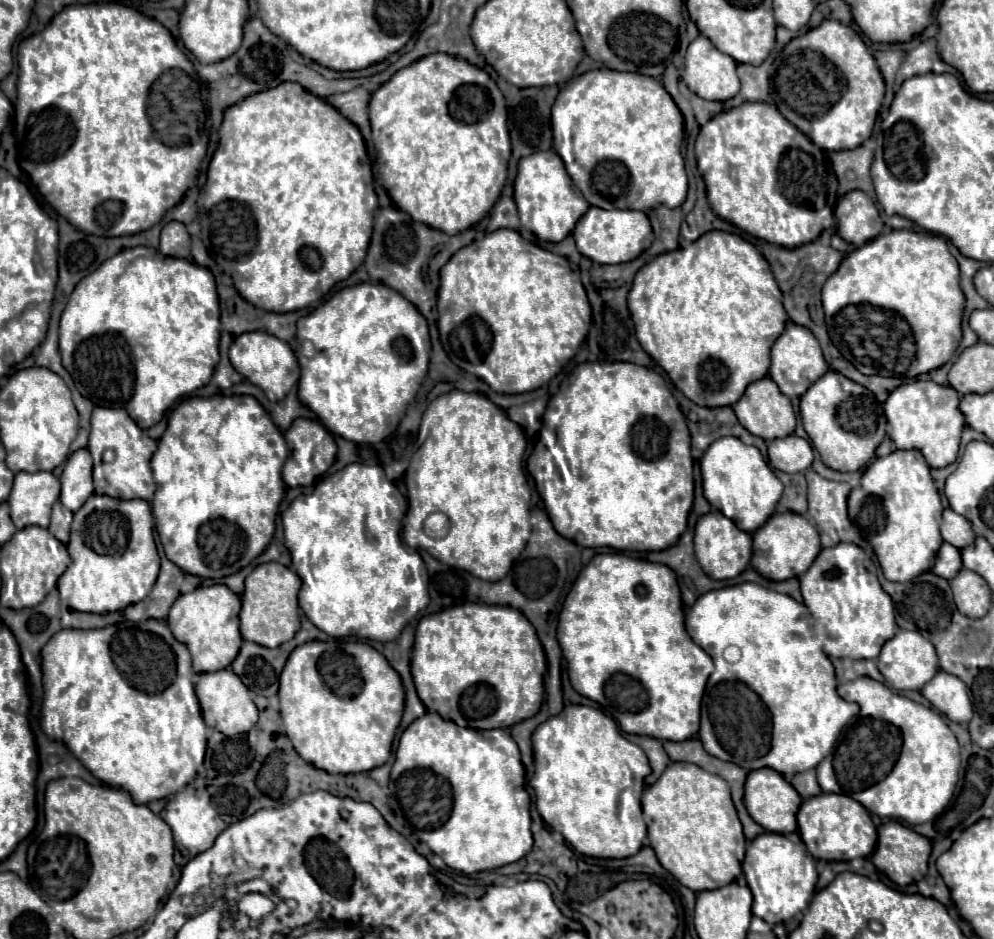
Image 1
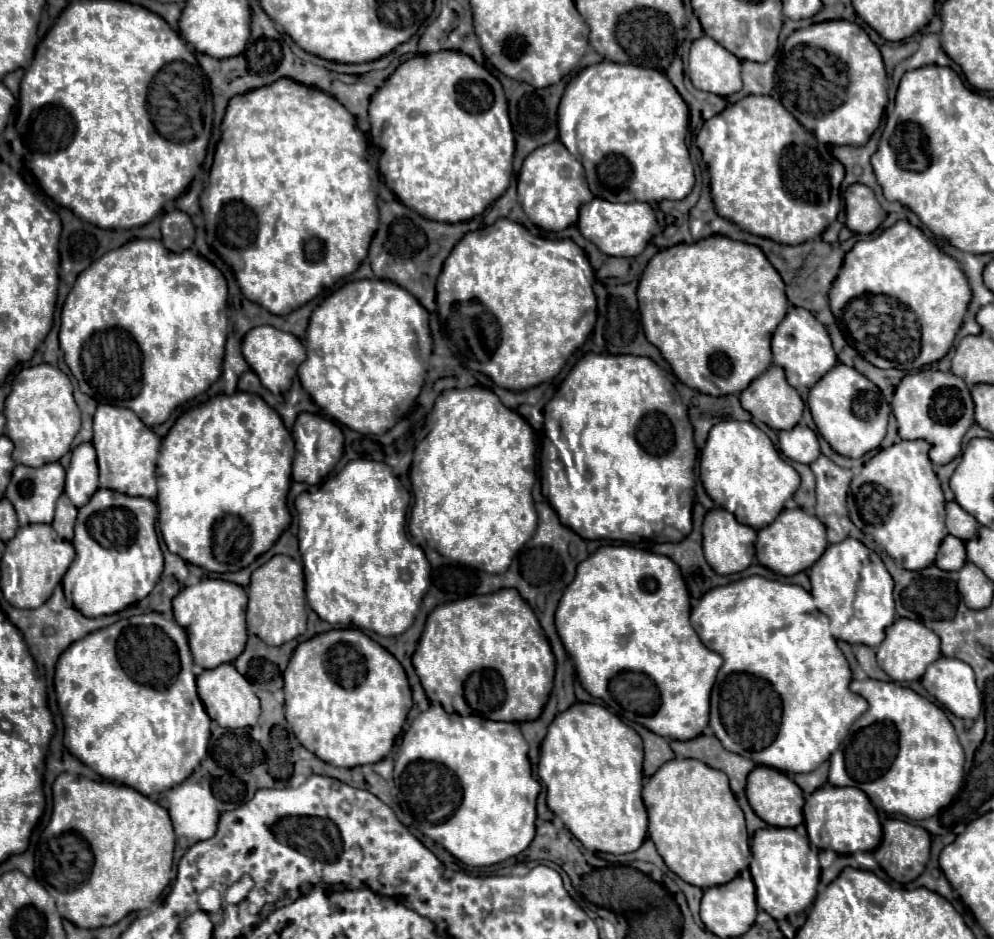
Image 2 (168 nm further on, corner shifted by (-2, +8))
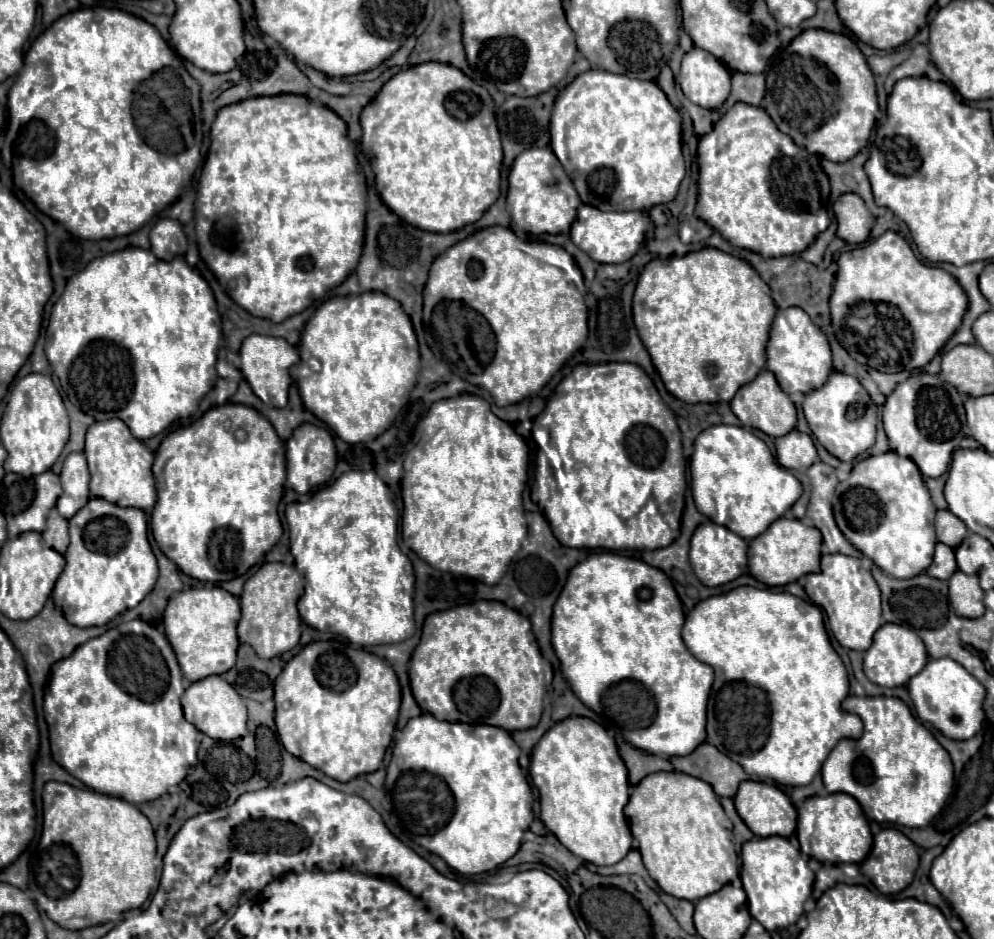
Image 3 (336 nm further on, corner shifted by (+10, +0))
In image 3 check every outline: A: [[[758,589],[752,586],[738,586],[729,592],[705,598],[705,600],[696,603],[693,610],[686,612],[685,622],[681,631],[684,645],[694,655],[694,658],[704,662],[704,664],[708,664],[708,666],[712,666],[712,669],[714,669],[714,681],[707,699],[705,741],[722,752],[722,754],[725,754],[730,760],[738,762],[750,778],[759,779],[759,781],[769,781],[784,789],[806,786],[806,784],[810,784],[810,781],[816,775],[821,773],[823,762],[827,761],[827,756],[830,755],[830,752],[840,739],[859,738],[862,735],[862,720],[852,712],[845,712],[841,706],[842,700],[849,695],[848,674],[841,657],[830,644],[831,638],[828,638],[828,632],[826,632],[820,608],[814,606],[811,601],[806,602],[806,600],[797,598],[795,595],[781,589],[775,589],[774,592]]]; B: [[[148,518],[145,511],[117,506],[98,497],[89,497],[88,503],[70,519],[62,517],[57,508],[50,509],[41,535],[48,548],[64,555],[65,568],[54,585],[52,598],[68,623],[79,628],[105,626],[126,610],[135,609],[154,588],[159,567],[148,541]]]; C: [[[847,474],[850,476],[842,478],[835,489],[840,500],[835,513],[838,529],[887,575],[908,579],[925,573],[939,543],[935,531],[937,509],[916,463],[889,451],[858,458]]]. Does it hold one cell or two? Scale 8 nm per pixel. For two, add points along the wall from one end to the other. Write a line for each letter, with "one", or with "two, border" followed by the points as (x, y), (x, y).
A: one
B: two, border (69, 519), (68, 544), (64, 554)
C: one

